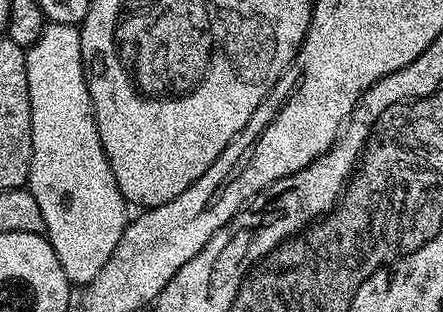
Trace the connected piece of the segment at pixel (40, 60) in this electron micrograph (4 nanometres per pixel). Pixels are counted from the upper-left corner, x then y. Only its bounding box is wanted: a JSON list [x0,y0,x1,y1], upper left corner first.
[26,23,130,285]

